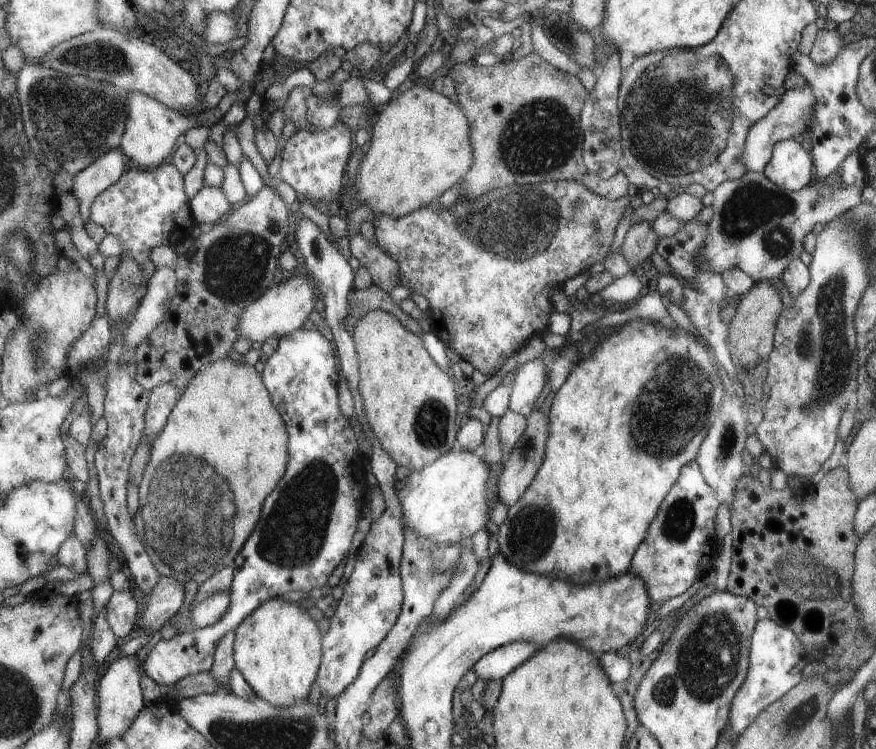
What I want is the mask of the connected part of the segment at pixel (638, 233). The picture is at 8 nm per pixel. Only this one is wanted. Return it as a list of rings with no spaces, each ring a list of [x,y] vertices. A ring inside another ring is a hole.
[[[649,222],[631,225],[623,237],[619,250],[631,271],[639,271],[644,267],[644,262],[648,262],[651,253],[655,251],[657,241]]]

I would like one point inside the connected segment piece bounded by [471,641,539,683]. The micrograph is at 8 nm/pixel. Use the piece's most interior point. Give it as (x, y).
(496, 664)

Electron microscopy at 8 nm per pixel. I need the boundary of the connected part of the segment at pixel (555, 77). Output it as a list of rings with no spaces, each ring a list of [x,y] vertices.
[[[533,51],[518,60],[504,57],[501,62],[488,67],[474,62],[453,64],[446,75],[454,80],[456,102],[463,108],[468,120],[469,140],[473,150],[471,167],[458,180],[458,198],[479,198],[485,192],[511,183],[579,181],[587,173],[581,156],[581,112],[589,93],[576,76],[569,76],[558,68],[553,68]]]

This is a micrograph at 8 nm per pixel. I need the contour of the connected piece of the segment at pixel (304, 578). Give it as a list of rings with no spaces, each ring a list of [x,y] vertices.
[[[299,327],[278,338],[275,351],[267,357],[262,369],[263,384],[278,409],[287,431],[287,462],[283,476],[262,503],[261,516],[241,551],[234,557],[234,574],[230,588],[230,604],[225,615],[216,624],[192,631],[179,632],[169,641],[160,640],[143,660],[145,674],[160,687],[177,683],[185,676],[212,668],[213,647],[224,635],[234,631],[251,612],[265,600],[279,597],[289,590],[312,594],[327,582],[331,570],[341,562],[349,550],[351,536],[355,534],[359,510],[363,508],[365,477],[363,466],[353,462],[357,446],[349,422],[338,408],[337,368],[329,342],[321,338],[316,329]]]

